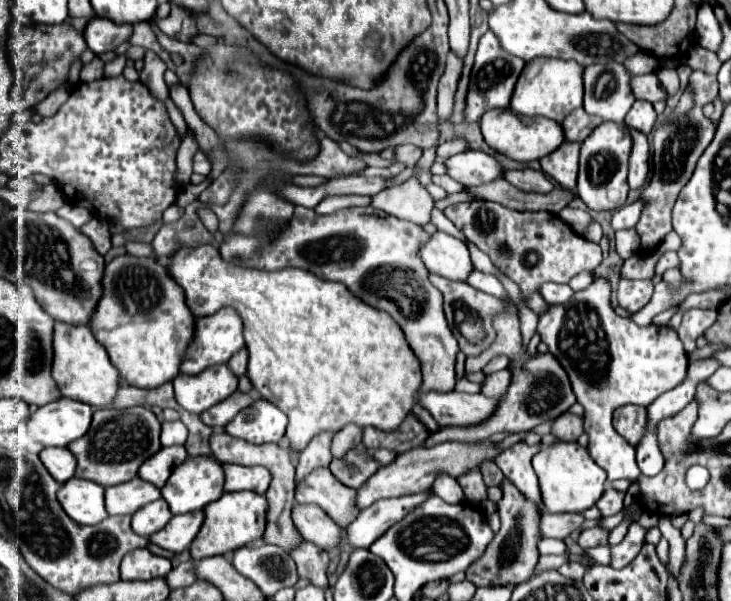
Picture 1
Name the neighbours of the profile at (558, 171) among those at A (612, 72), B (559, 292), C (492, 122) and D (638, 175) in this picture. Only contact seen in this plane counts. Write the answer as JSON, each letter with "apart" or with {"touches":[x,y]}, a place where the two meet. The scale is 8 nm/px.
{"A":"apart","B":"apart","C":{"touches":[552,150]},"D":"apart"}

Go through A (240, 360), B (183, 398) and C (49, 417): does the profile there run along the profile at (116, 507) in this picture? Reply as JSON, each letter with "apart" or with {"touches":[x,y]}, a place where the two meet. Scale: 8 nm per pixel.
{"A":"apart","B":"apart","C":"apart"}

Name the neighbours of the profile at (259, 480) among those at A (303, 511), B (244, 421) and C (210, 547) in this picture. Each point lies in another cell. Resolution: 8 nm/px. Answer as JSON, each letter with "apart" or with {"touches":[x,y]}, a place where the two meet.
{"A":"apart","B":"apart","C":{"touches":[245,490]}}

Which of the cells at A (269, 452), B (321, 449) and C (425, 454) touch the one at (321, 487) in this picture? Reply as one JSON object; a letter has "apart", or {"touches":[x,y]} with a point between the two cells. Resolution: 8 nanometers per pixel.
{"A":{"touches":[294,492]},"B":{"touches":[312,471]},"C":{"touches":[354,499]}}

